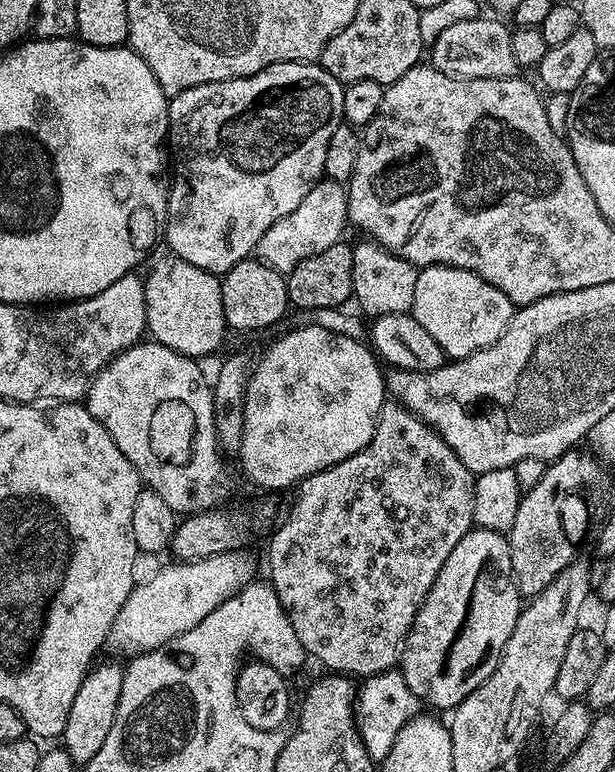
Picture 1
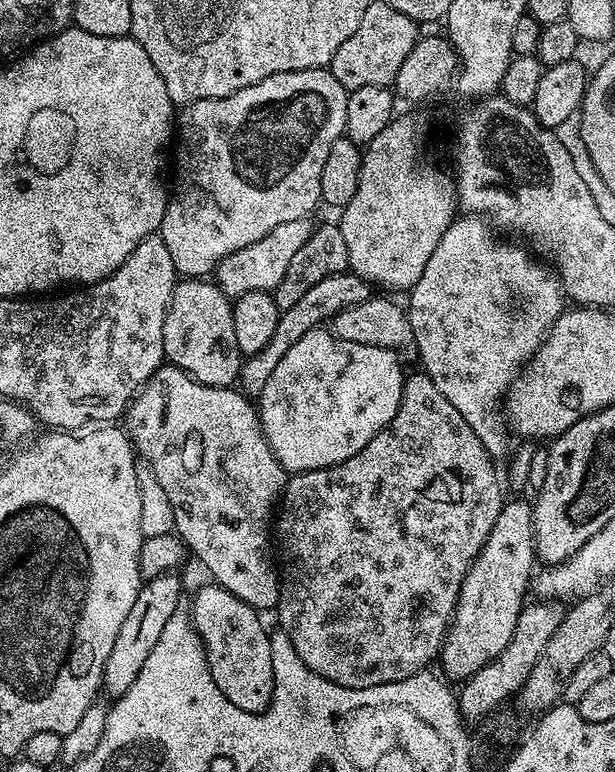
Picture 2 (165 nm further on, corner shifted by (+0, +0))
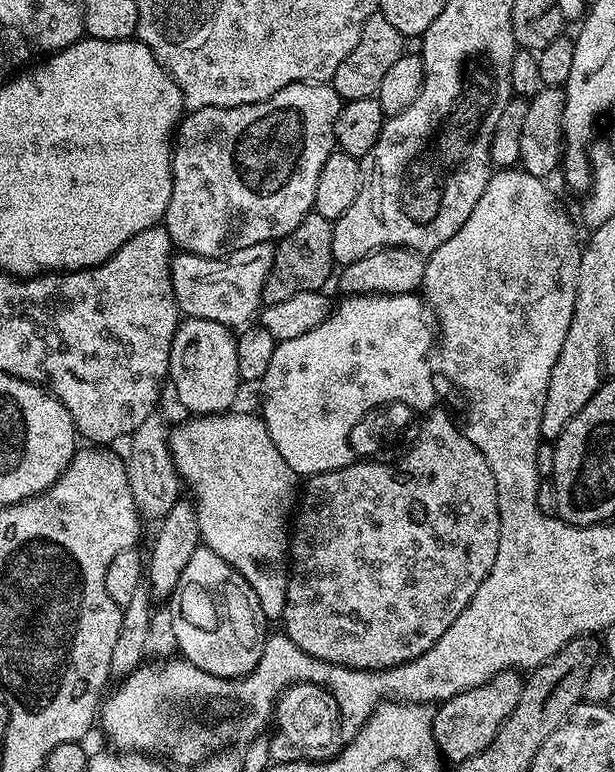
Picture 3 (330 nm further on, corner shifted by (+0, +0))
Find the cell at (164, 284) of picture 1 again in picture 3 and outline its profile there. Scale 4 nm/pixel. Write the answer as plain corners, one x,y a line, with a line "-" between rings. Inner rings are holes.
193,316
181,319
176,327
168,367
170,388
176,391
182,407
192,416
214,416
229,411
240,392
238,350
233,329
222,322

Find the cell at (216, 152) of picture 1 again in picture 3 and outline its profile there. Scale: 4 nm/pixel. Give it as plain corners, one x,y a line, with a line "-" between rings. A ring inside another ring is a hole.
309,82
291,84
262,102
254,102
246,106
191,109
181,119
174,133
172,193
162,221
162,227
170,234
173,245
181,252
192,252
196,256
226,258
230,253
242,250
246,246
254,246
258,242
278,242
286,234
290,234
290,230
294,230
294,226
298,226
298,222
302,222
302,218
306,218
306,214
313,211
312,203
314,202
314,190
318,186
318,174
322,171
326,158
330,158
330,154
336,148
336,119
341,107
340,95
333,90
331,83

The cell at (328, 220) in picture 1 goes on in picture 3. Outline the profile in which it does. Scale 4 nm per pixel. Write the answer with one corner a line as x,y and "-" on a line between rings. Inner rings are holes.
269,242
246,246
242,250
230,253
212,280
213,261
209,257
177,251
172,258
172,285
176,305
185,317
193,316
206,318
210,322
222,322
233,330
251,325
264,304
262,286
266,286
266,278
270,274
275,253
275,247

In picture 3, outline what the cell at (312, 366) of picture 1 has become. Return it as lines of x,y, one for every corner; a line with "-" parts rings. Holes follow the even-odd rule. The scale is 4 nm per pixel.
398,294
344,296
341,301
322,326
314,326
307,334
277,343
262,381
263,422
270,430
274,446
278,446
278,454
286,458
286,466
300,478
333,472
353,463
351,432
372,409
404,403
424,414
435,405
432,403
436,400
436,384
432,381
432,364
428,361
428,355
434,352
434,328
423,299
416,294

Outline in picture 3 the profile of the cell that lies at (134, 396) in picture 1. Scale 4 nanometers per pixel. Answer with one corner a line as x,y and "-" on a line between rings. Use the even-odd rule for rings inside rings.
229,410
214,416
192,416
185,424
180,424
177,428
175,425
169,433
172,461
181,481
186,485
187,491
188,488
192,491
190,496
196,505
201,545
214,550
214,554
218,554
218,558
222,558
222,562
230,562
230,566
234,566
234,570
238,570
238,574
242,574
242,578
246,578
246,582
250,582
254,594
258,594
258,602
260,609
264,612
265,621
279,621
284,615
284,607
286,606
286,590
288,589
290,571
290,528
289,525
284,525
284,519
288,516
288,504
295,505
297,503
298,488
295,488
292,483
297,483
298,477
295,472
290,470
290,466
286,466
286,458
282,458
282,454
278,454
278,446
274,446
274,442
270,438
270,430
264,424
263,419
257,413
255,416
252,412
236,411

